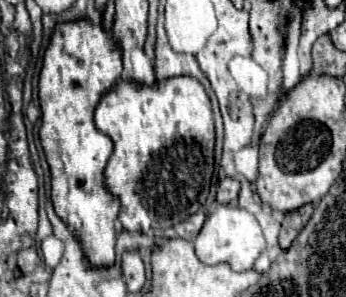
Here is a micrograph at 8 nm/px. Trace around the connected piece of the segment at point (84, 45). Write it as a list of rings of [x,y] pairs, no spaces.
[[[90,17],[56,23],[38,81],[42,107],[40,143],[46,153],[52,175],[52,201],[56,213],[68,223],[84,245],[84,253],[96,267],[114,263],[116,217],[120,209],[104,181],[104,169],[112,155],[112,139],[94,125],[94,109],[100,97],[122,75],[122,49],[116,45],[104,21],[94,23]]]

